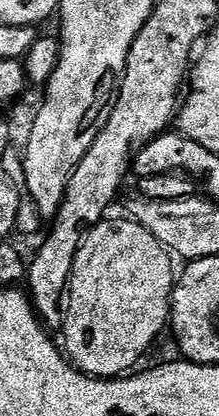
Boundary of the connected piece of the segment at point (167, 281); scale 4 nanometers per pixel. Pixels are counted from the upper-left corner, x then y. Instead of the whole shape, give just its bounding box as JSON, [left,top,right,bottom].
[63,219,175,379]

